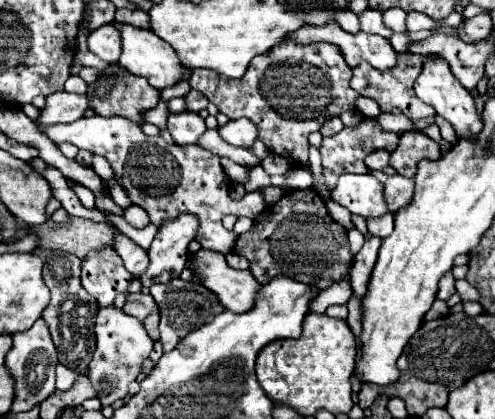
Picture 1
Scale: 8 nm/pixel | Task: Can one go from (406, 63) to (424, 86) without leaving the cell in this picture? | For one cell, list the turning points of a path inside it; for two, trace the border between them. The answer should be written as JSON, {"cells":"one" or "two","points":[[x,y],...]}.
{"cells":"two","points":[[429,57],[421,69],[421,74],[415,81],[414,90],[421,101],[435,108],[436,116]]}

